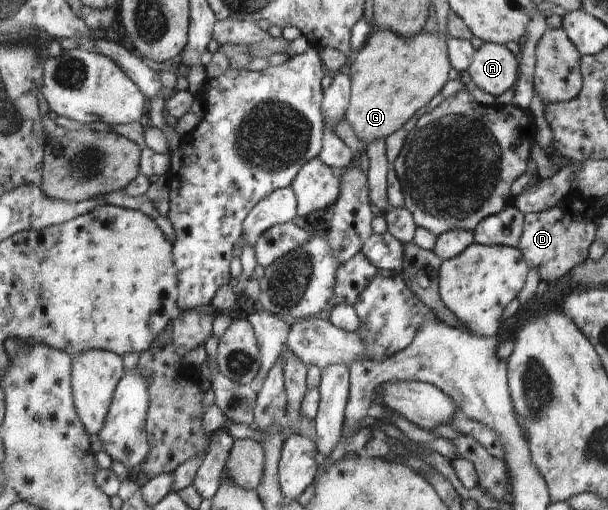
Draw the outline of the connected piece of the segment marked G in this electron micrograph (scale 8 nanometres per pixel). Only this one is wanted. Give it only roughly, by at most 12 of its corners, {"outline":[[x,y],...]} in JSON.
{"outline":[[377,29],[350,59],[346,114],[386,138],[448,82],[446,37]]}

